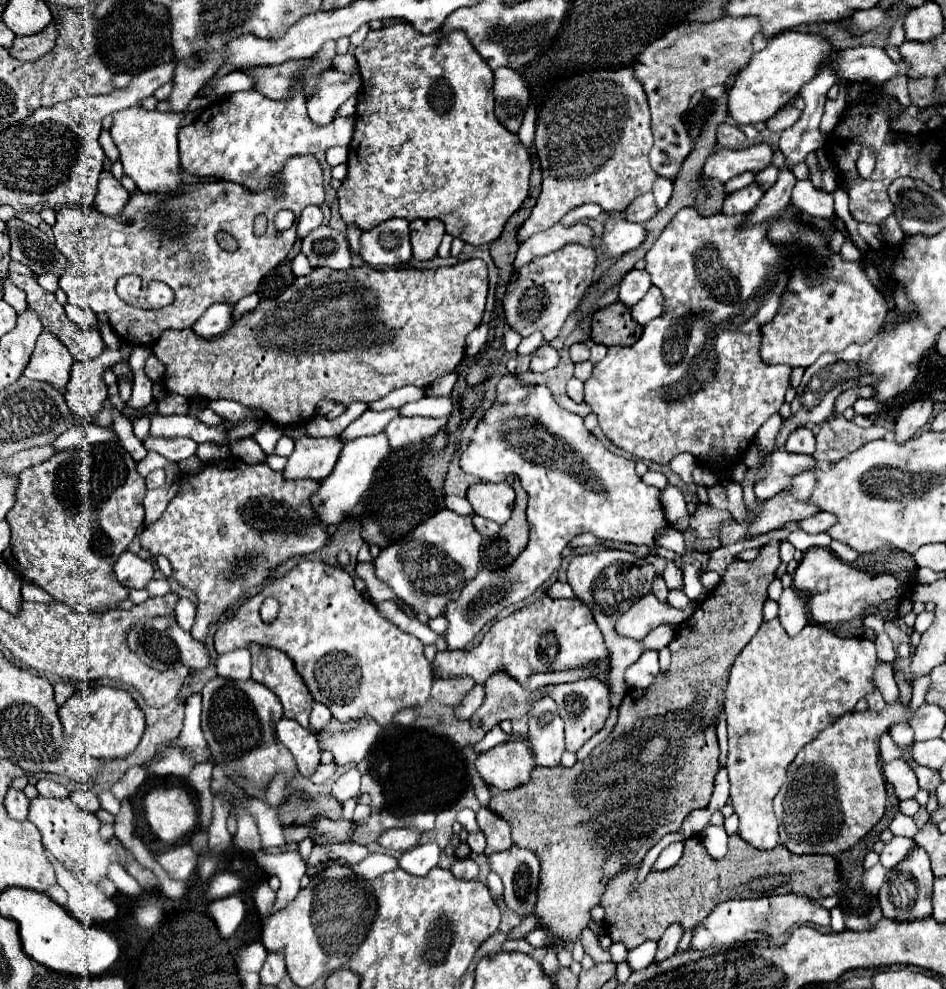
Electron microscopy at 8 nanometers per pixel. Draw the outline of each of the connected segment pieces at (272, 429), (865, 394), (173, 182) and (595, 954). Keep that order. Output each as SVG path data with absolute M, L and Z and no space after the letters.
M271 420L263 422L263 426L251 436L267 454L273 454L273 448L275 448L275 442L283 436L283 428L273 424Z
M857 386L857 388L845 390L845 392L835 400L835 414L841 414L845 408L853 406L857 398L869 398L869 396L873 396L873 388L861 388L861 386Z
M141 104L113 114L113 126L109 132L119 148L119 160L123 164L125 174L133 178L139 190L169 192L181 188L183 180L177 152L177 130L183 116L185 114L145 110Z
M585 930L585 932L581 934L581 944L583 944L585 952L587 952L595 962L609 962L609 960L611 960L609 952L599 944L599 938L597 938L591 930Z

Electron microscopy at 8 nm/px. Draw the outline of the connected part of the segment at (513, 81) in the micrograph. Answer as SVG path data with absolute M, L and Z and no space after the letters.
M511 68L495 70L495 116L509 130L519 132L523 116L529 104L529 90L521 76Z

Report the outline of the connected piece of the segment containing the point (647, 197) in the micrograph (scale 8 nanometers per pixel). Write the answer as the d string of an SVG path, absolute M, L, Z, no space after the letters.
M643 194L639 198L635 198L627 208L625 208L625 220L631 220L631 222L647 222L653 214L657 214L657 206L655 206L655 200L653 200L653 194Z

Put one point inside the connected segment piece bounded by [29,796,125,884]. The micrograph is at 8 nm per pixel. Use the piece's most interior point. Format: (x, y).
(70, 834)

